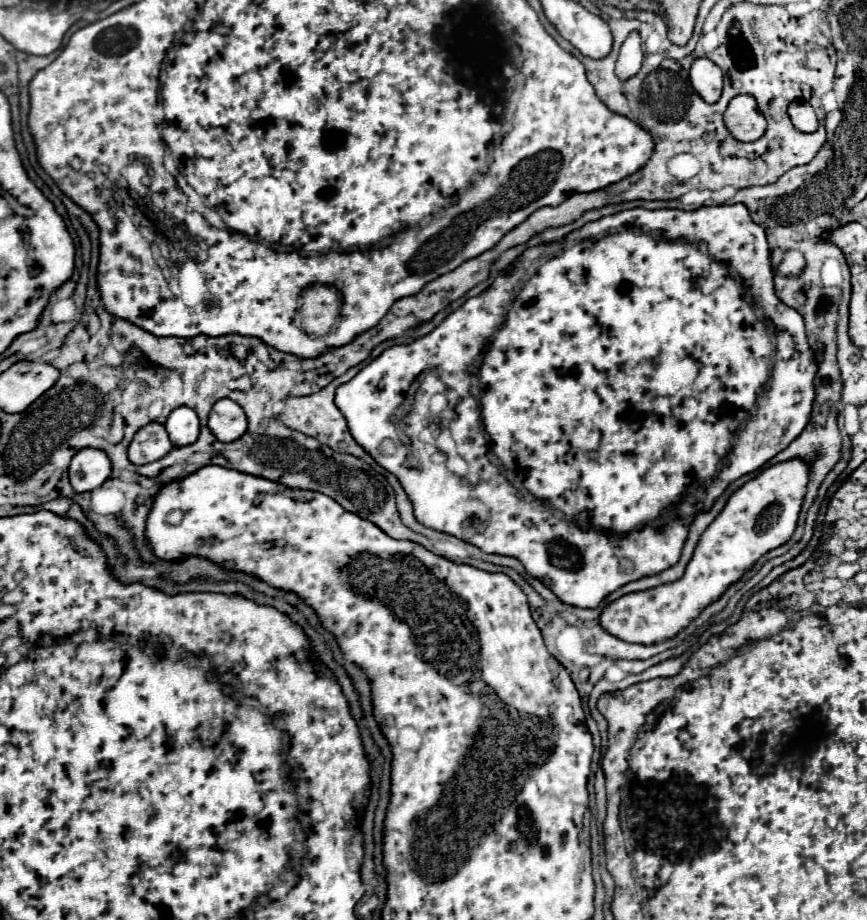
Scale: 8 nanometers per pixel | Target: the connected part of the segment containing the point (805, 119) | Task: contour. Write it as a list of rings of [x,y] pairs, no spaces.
[[[791,101],[789,103],[789,117],[793,125],[803,133],[813,133],[819,127],[815,109],[807,101]]]

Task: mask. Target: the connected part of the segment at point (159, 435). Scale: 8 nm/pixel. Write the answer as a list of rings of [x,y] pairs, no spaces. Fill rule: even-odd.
[[[149,423],[135,433],[129,445],[129,459],[135,465],[145,465],[165,457],[171,449],[173,443],[169,441],[165,427],[161,423]]]

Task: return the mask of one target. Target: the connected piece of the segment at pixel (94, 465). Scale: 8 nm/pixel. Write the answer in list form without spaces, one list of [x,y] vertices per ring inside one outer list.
[[[93,447],[77,451],[69,467],[69,479],[77,493],[101,487],[109,479],[109,475],[111,475],[111,461],[107,453]]]

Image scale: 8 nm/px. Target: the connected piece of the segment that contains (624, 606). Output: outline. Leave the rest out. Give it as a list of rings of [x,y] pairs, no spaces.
[[[795,457],[771,465],[761,475],[747,481],[729,497],[725,509],[705,529],[695,547],[693,559],[687,563],[685,573],[677,581],[619,597],[601,613],[601,625],[611,635],[627,643],[653,645],[673,639],[707,605],[715,603],[729,585],[739,581],[757,559],[791,539],[807,493],[809,473],[811,465]]]

